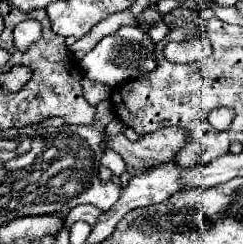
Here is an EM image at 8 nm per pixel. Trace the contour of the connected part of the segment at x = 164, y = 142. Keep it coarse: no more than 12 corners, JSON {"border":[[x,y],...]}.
{"border":[[167,126],[137,142],[105,136],[109,148],[137,170],[173,162],[189,142],[183,128]]}

